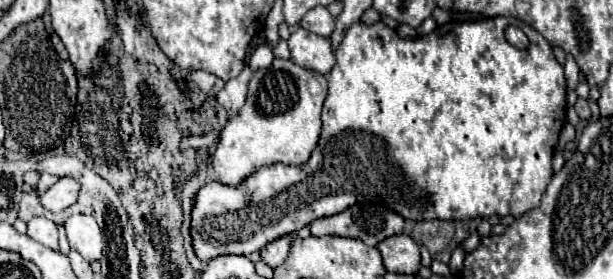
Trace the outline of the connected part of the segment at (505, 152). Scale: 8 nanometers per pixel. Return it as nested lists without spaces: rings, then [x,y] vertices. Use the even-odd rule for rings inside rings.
[[[493,16],[493,18],[479,18],[479,20],[451,20],[439,28],[435,28],[431,34],[421,36],[421,38],[401,38],[397,36],[395,30],[387,28],[383,22],[377,22],[373,26],[367,26],[363,22],[353,24],[347,32],[339,48],[335,50],[335,66],[331,72],[325,74],[327,84],[329,84],[329,94],[323,104],[323,130],[319,136],[319,144],[315,152],[311,154],[309,162],[301,166],[265,166],[251,174],[239,188],[225,186],[219,182],[207,182],[197,194],[195,202],[191,208],[191,238],[193,238],[193,250],[195,256],[203,262],[221,256],[221,254],[253,254],[255,250],[261,250],[265,244],[273,242],[279,236],[299,232],[303,226],[311,224],[317,218],[323,216],[333,216],[343,212],[345,208],[351,208],[353,204],[373,200],[373,202],[383,202],[389,210],[397,212],[405,220],[469,220],[469,218],[489,218],[489,216],[515,216],[519,218],[525,214],[529,208],[537,208],[541,202],[541,196],[553,178],[553,168],[551,168],[551,158],[559,140],[559,132],[565,124],[565,110],[567,110],[567,94],[565,94],[565,76],[563,76],[563,66],[555,60],[551,44],[539,34],[529,28],[523,20],[517,20],[513,16]],[[507,26],[519,26],[527,30],[527,36],[531,40],[531,46],[527,50],[517,50],[505,40],[505,28]],[[379,136],[387,142],[387,154],[391,156],[393,164],[399,166],[403,172],[403,180],[397,182],[397,168],[385,168],[385,162],[379,162],[377,154],[377,144]]]

